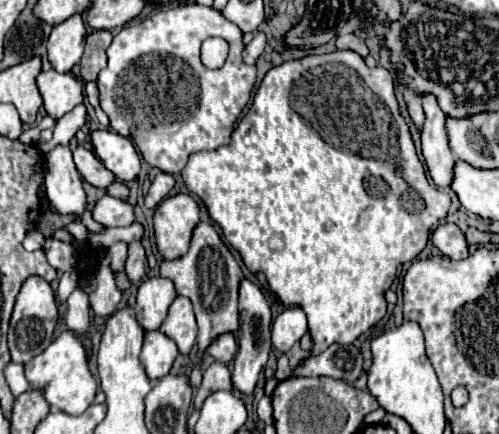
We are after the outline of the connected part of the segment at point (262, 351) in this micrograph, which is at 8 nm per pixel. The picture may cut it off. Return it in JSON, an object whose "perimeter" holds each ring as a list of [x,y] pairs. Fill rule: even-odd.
{"perimeter":[[[242,280],[240,284],[240,328],[236,332],[238,338],[238,354],[234,356],[234,372],[232,372],[232,390],[240,394],[252,394],[254,386],[268,362],[272,342],[270,342],[270,306],[264,300],[258,286],[250,280]]]}

